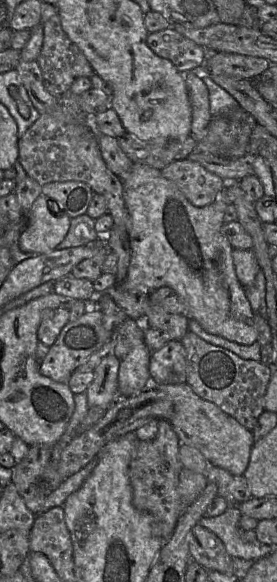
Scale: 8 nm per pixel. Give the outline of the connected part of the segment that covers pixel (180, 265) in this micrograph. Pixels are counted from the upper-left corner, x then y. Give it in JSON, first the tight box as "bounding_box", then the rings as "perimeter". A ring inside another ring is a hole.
{"bounding_box":[119,163,257,345],"perimeter":[[[134,163],[123,177],[122,183],[130,219],[131,257],[126,279],[119,284],[120,288],[132,293],[150,295],[158,288],[170,287],[183,304],[184,315],[196,320],[208,333],[242,345],[257,342],[256,314],[251,308],[245,288],[237,278],[232,257],[233,248],[222,233],[224,210],[228,204],[225,189],[210,205],[196,207],[158,169],[142,163]]]}

